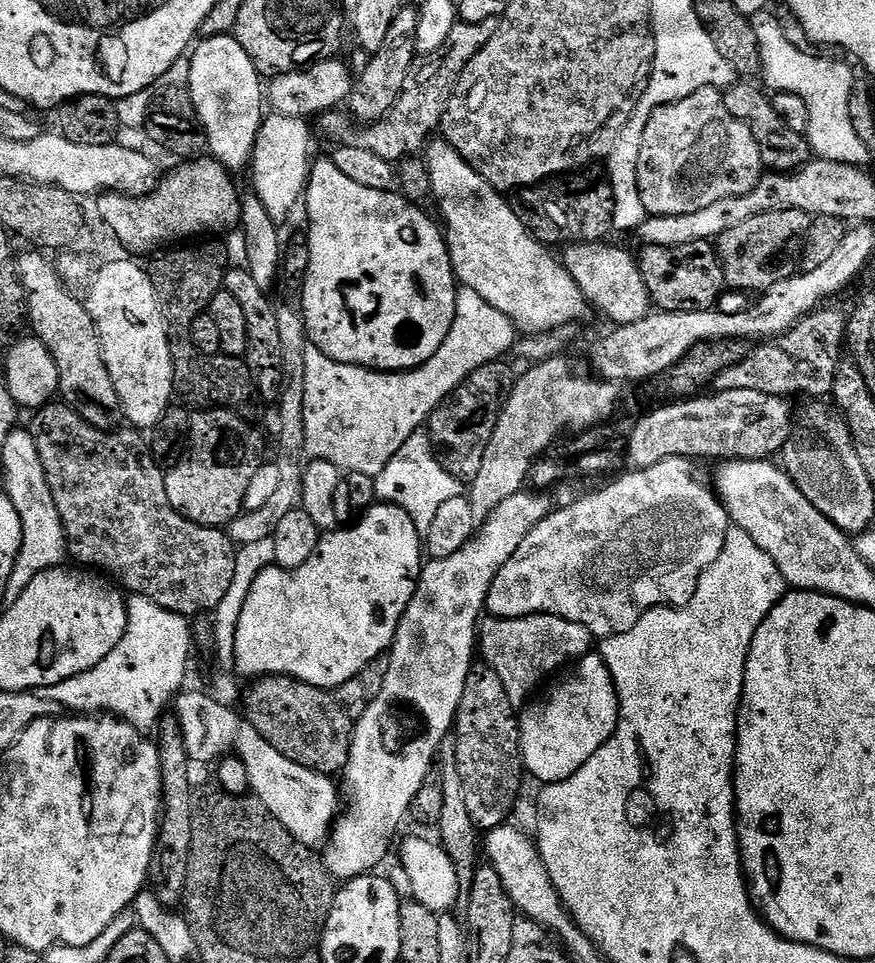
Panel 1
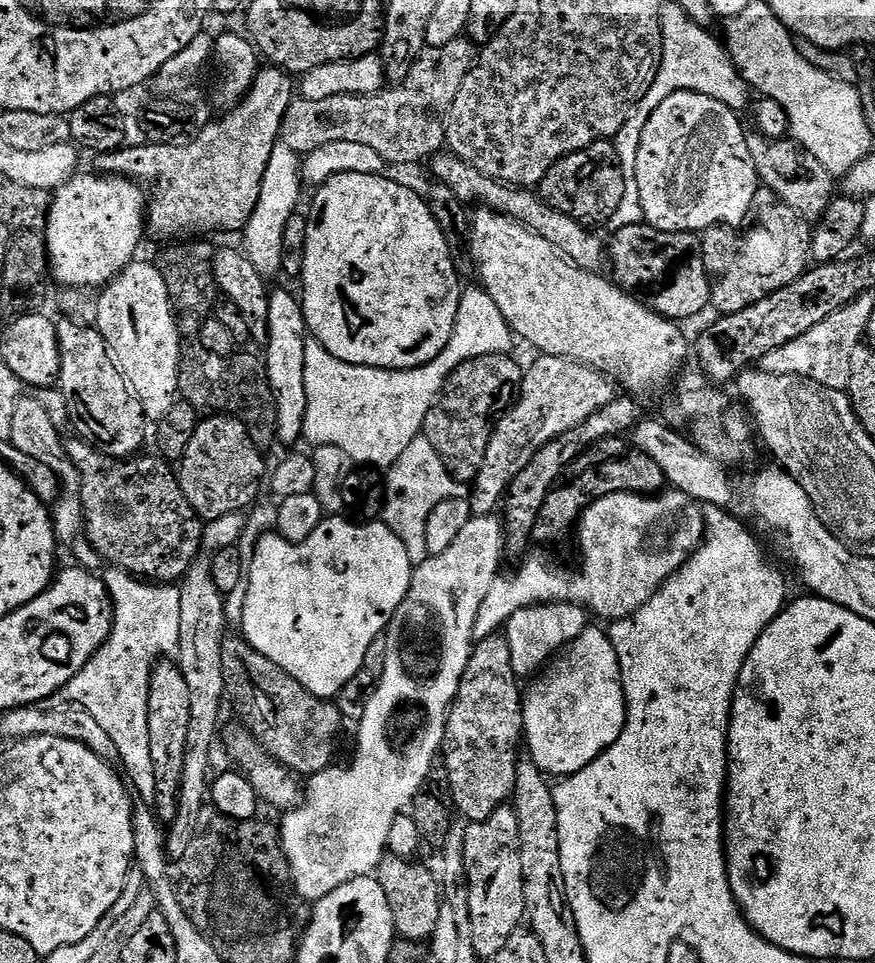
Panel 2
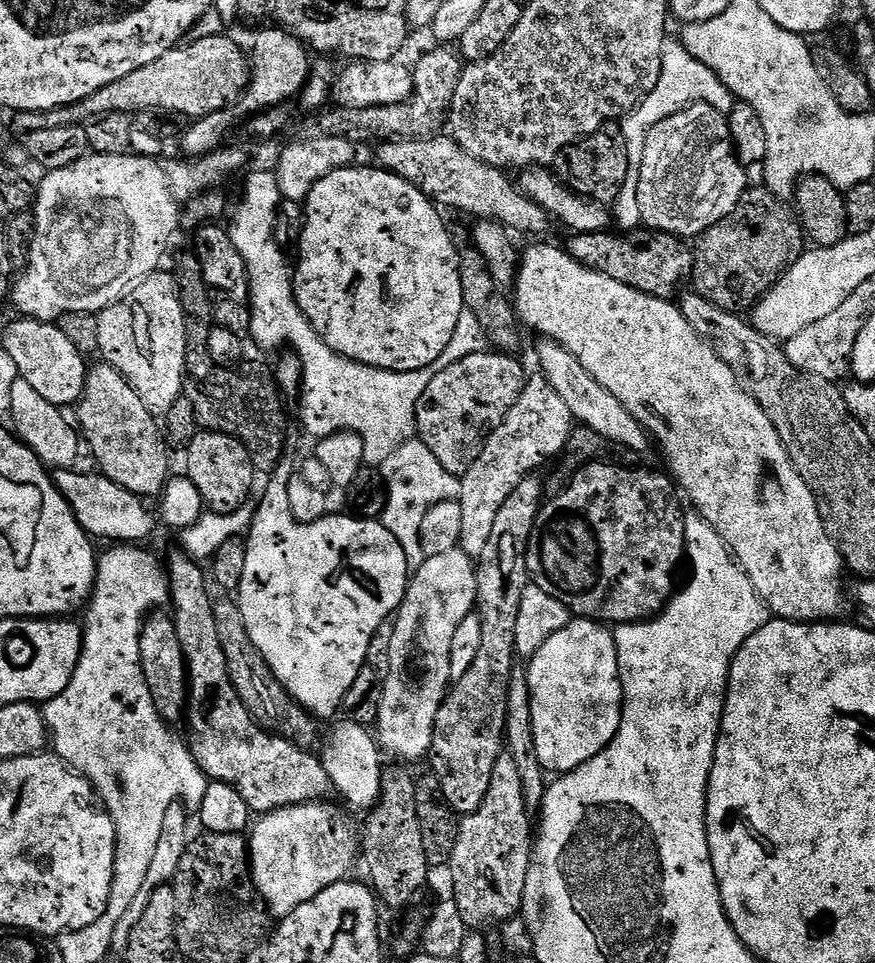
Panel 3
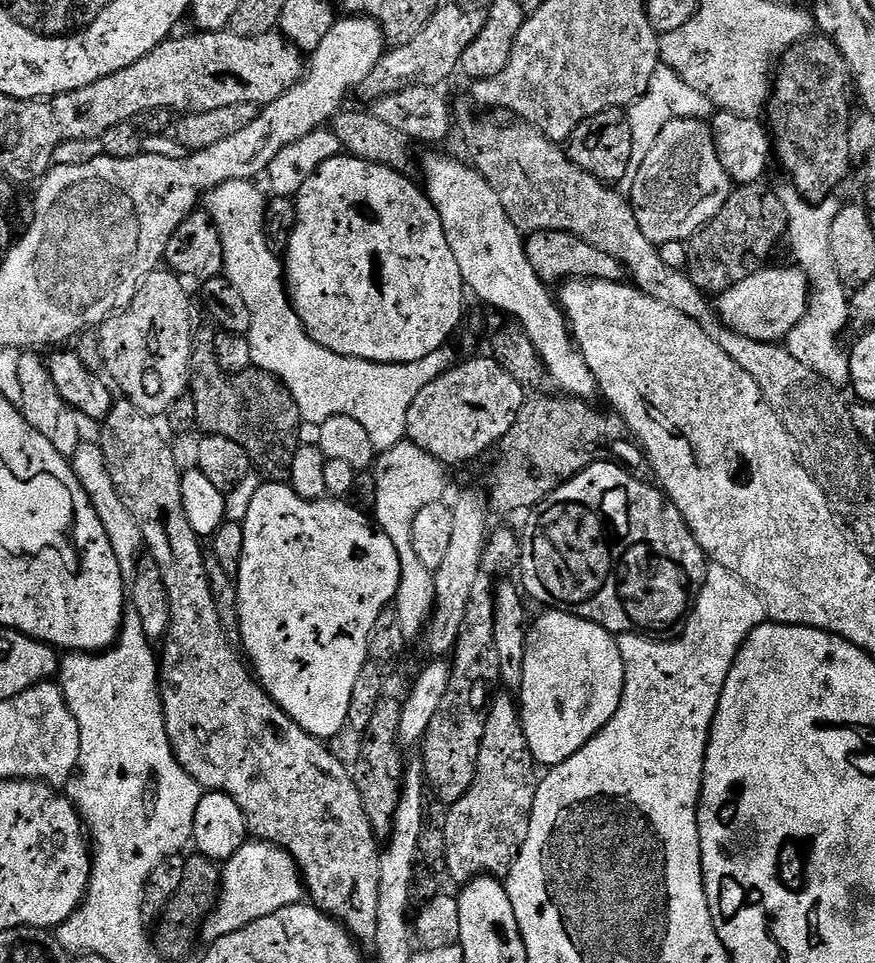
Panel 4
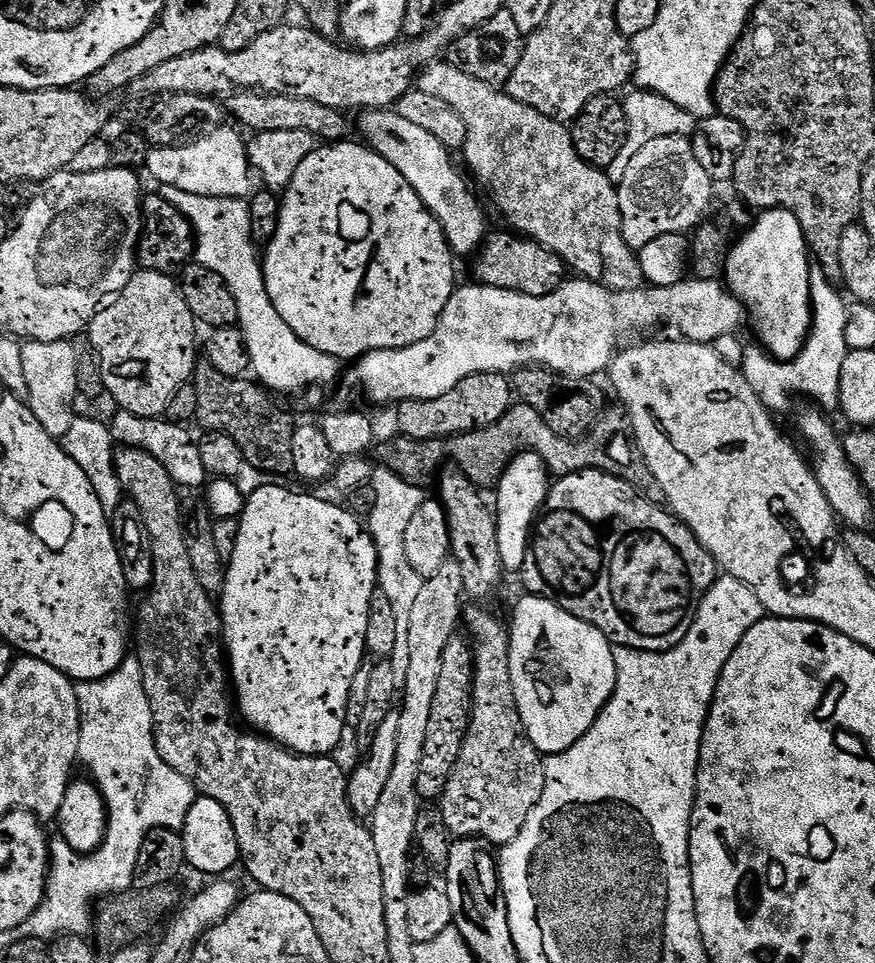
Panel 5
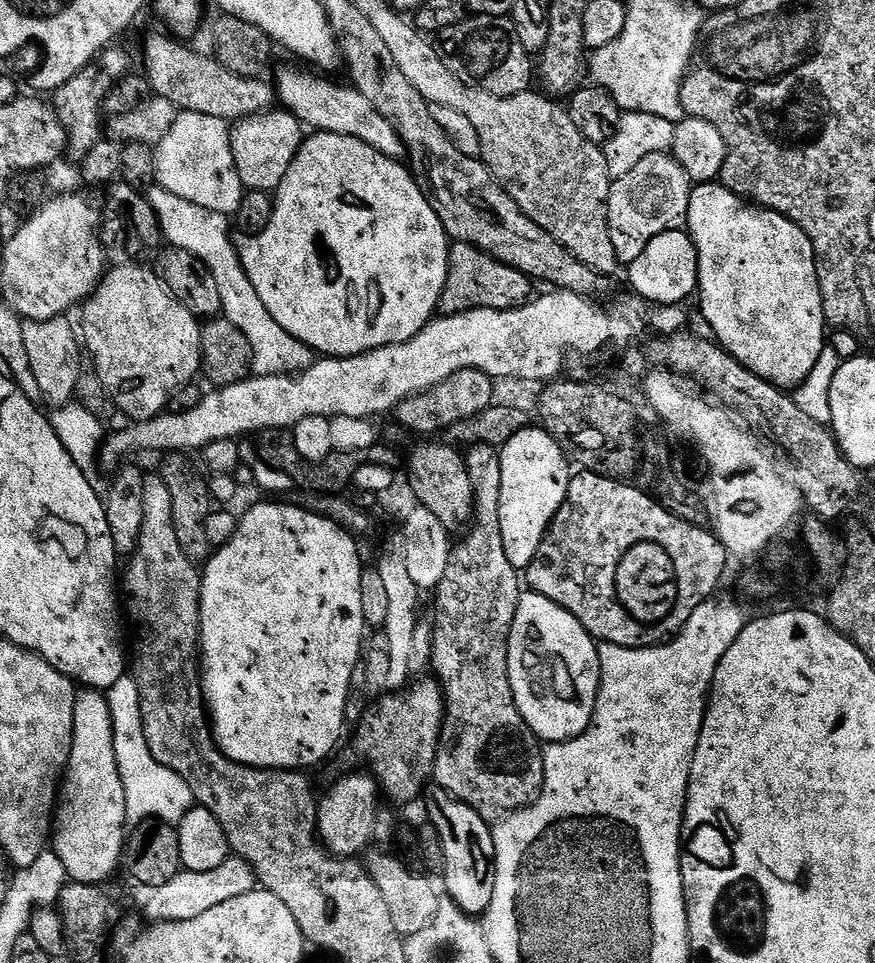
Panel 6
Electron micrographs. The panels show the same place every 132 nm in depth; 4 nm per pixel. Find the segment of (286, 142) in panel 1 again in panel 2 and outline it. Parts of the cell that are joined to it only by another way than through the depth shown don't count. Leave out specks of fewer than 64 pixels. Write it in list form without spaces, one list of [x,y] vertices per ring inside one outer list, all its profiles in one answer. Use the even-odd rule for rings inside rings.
[[[279,143],[274,146],[274,154],[270,154],[270,166],[266,166],[266,174],[262,178],[262,194],[258,198],[258,206],[254,206],[254,214],[242,233],[242,250],[254,262],[258,274],[272,278],[280,272],[284,264],[284,235],[288,232],[288,223],[296,212],[296,203],[300,200],[301,157],[290,146]]]

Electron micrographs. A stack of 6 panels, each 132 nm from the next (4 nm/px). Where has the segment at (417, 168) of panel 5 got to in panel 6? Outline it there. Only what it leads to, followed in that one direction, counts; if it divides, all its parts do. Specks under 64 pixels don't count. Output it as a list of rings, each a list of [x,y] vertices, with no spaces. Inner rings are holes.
[[[300,68],[282,69],[276,80],[274,79],[274,87],[279,103],[291,112],[301,125],[309,129],[312,127],[316,132],[333,132],[358,138],[366,142],[366,146],[374,146],[374,150],[386,154],[392,160],[400,160],[405,155],[404,143],[394,126],[390,126],[390,122],[386,122],[386,118],[382,118],[382,114],[374,110],[374,105],[367,98],[362,98],[357,88],[343,88],[340,84],[331,84],[330,81],[311,76]]]

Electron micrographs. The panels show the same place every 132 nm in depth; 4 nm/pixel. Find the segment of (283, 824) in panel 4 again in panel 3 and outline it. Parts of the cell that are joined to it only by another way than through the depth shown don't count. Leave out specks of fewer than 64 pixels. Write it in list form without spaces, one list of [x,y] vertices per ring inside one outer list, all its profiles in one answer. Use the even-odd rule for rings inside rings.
[[[176,550],[169,560],[166,560],[166,571],[170,577],[170,604],[171,607],[176,607],[174,611],[174,619],[176,622],[176,629],[178,630],[178,638],[182,641],[182,654],[184,660],[188,664],[188,706],[186,709],[186,724],[192,727],[192,740],[190,739],[190,747],[192,749],[192,757],[196,760],[197,766],[204,771],[205,777],[209,781],[218,784],[229,784],[234,786],[234,790],[238,790],[238,794],[242,794],[242,798],[246,802],[246,806],[253,813],[263,814],[265,812],[273,812],[279,808],[288,808],[292,804],[311,804],[313,802],[320,802],[325,799],[327,792],[333,791],[332,782],[323,769],[323,763],[319,755],[315,751],[300,748],[294,742],[290,742],[281,736],[273,736],[272,733],[265,730],[261,724],[257,724],[256,719],[249,714],[246,706],[242,702],[242,698],[238,698],[238,690],[234,690],[234,682],[230,682],[230,674],[226,670],[226,654],[222,654],[222,642],[218,642],[218,629],[214,626],[214,610],[212,609],[214,600],[213,597],[208,597],[208,588],[204,585],[204,572],[199,563],[193,560],[183,551]]]

